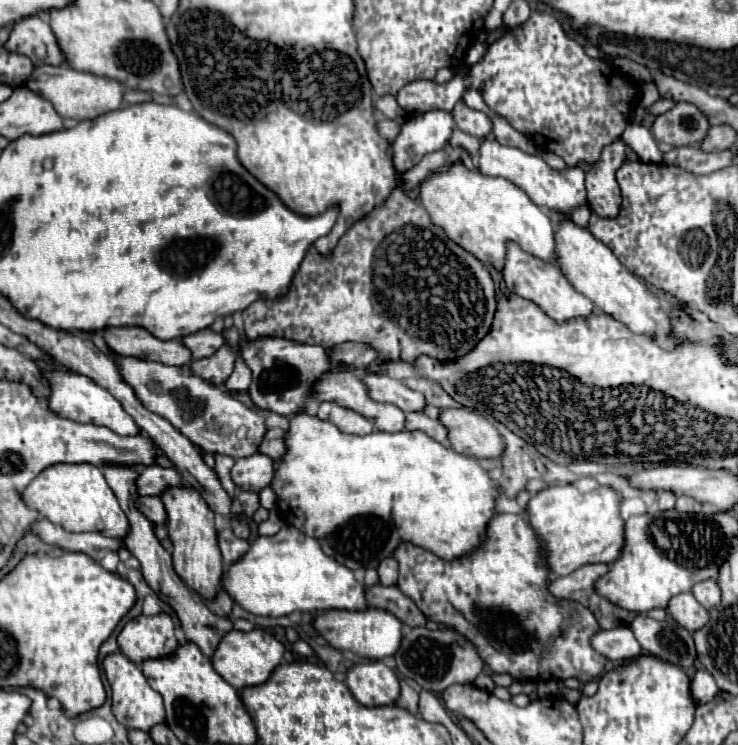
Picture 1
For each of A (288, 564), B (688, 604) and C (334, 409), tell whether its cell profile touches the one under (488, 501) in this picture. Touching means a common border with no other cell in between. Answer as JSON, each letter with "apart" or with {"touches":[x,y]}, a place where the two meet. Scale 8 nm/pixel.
{"A":{"touches":[322,545]},"B":"apart","C":{"touches":[340,429]}}

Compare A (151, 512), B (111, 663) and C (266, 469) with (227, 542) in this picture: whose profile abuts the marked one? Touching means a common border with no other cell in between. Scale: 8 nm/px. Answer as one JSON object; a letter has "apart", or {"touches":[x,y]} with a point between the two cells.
{"A":"apart","B":"apart","C":"apart"}

